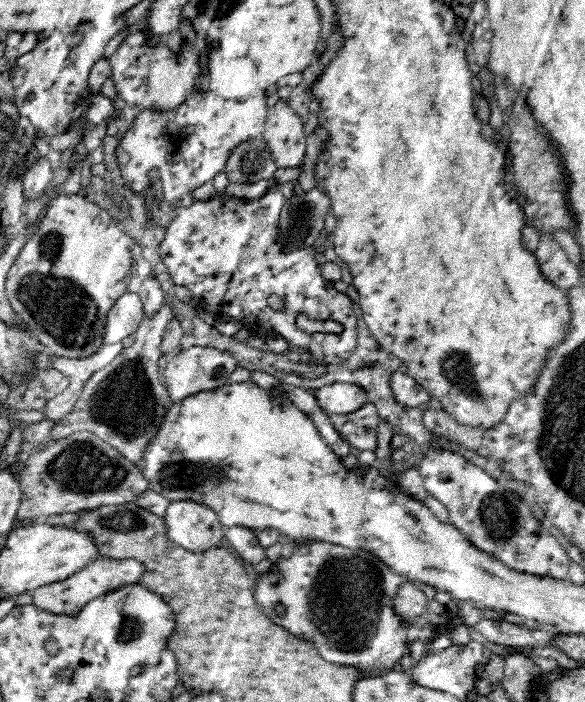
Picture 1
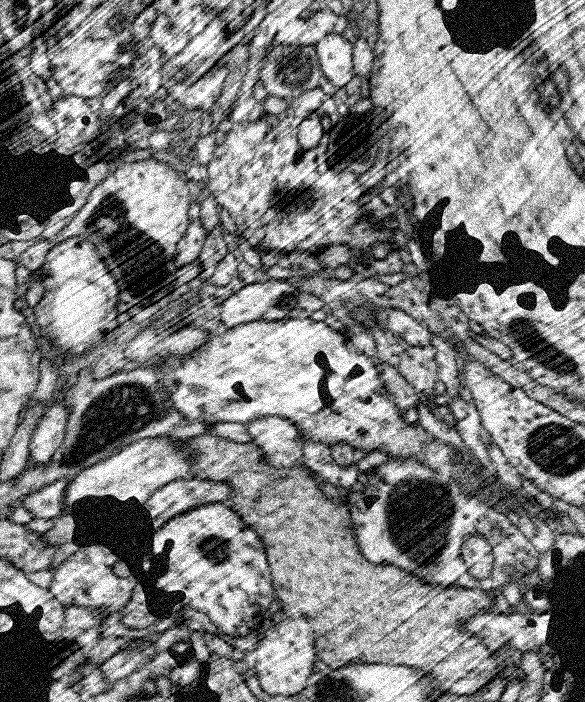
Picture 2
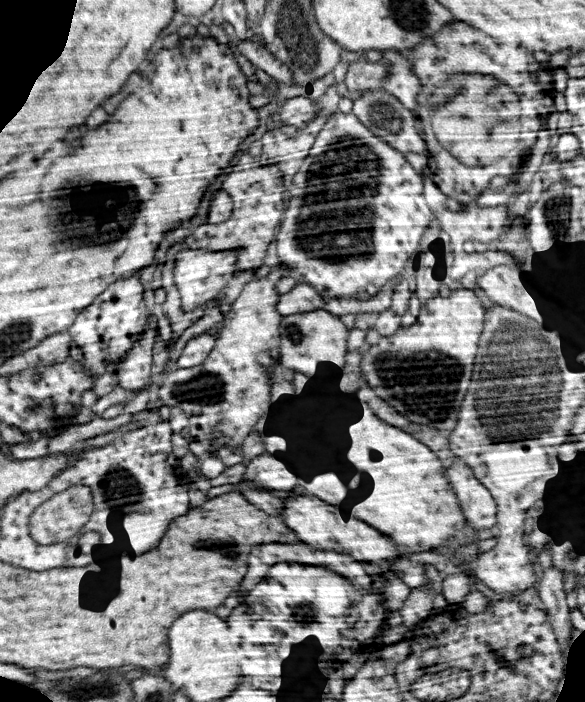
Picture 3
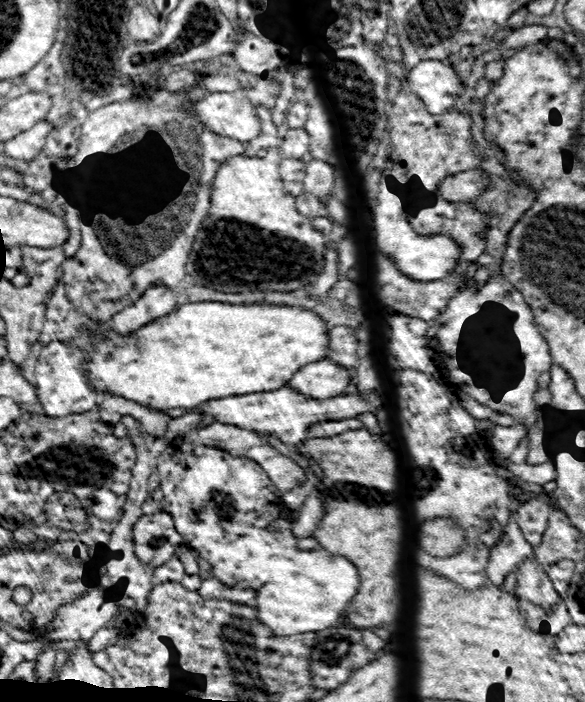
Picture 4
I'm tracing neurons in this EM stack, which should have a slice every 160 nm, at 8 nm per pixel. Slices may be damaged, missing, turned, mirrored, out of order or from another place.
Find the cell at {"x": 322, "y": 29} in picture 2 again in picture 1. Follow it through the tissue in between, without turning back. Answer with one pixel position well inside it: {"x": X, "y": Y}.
{"x": 189, "y": 146}

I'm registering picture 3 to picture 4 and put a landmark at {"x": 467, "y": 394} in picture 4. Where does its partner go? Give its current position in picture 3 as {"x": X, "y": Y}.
{"x": 111, "y": 383}

